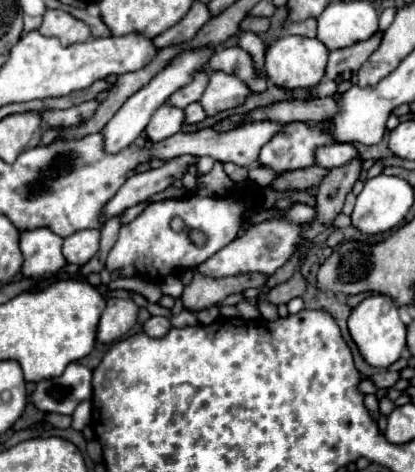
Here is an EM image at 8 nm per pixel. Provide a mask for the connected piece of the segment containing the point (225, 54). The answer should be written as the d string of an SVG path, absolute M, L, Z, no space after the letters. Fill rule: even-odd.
M239 46L217 48L217 52L213 54L213 58L209 60L205 70L207 72L221 70L221 72L233 74L233 76L241 78L249 86L251 92L263 92L267 88L267 80L255 72L255 64L253 64L253 58L249 56L249 52L245 52Z

